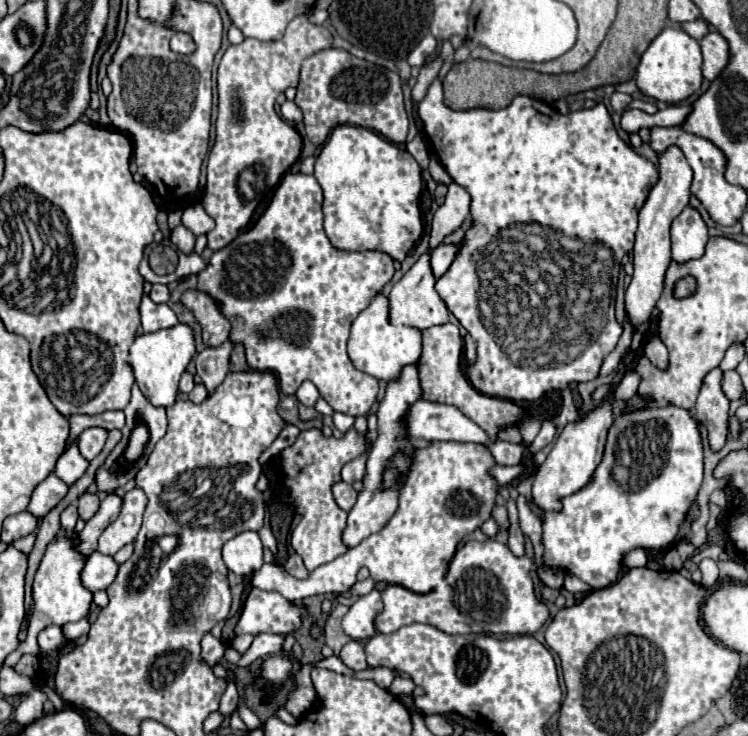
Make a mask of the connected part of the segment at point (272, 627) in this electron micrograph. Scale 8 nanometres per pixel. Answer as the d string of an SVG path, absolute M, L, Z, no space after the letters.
M252 588L236 624L236 634L272 632L286 636L298 630L302 616L306 616L304 606L296 606L290 600L284 600L284 596L278 592Z

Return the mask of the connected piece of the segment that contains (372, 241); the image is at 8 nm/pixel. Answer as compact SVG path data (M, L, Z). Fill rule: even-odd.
M338 126L326 144L322 146L320 156L316 158L314 176L324 190L324 230L330 242L348 252L356 250L380 250L394 260L404 260L410 248L422 236L422 214L418 206L422 190L422 174L418 162L396 144L384 140L380 134L368 128L356 126Z

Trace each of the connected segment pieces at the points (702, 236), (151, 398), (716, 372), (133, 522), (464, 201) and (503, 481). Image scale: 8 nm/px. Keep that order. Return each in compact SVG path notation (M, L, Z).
M686 206L672 222L672 260L684 264L700 258L708 242L708 228L696 208Z
M176 324L176 326L166 328L166 330L158 330L158 332L152 332L152 334L142 334L132 342L128 364L134 372L138 388L144 392L144 396L148 398L148 402L152 406L168 408L176 402L180 376L186 370L188 362L192 360L194 352L196 352L194 332L186 324Z
M714 368L710 374L706 374L694 406L696 420L708 430L712 452L720 452L726 444L728 406L730 406L730 400L722 392L722 370Z
M132 488L122 496L122 508L118 518L102 532L98 540L98 552L114 556L122 546L136 540L142 524L142 514L148 504L146 494L140 488Z
M450 184L446 202L436 210L434 220L432 220L432 236L430 236L430 248L436 248L444 236L454 232L470 214L470 194L458 186Z
M494 464L488 472L490 472L490 476L500 484L500 486L506 486L506 484L510 484L516 476L520 476L522 474L522 466L500 466L500 464Z

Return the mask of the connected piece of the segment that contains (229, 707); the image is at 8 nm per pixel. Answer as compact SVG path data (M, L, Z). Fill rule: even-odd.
M230 682L228 688L226 688L226 692L224 692L224 696L222 696L222 702L220 702L220 710L218 712L224 718L230 718L234 714L236 706L238 706L238 692L236 692L236 686Z

